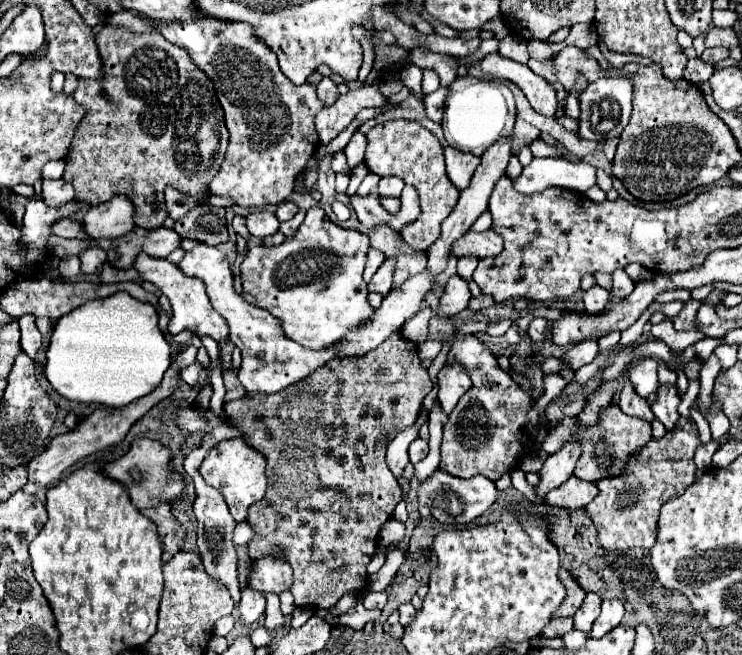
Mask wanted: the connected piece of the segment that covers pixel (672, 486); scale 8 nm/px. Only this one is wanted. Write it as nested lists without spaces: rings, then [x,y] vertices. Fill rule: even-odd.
[[[684,418],[678,420],[676,428],[666,432],[660,440],[650,440],[626,466],[626,470],[616,478],[598,480],[598,496],[584,506],[586,514],[592,518],[598,544],[604,550],[628,550],[628,548],[652,548],[656,542],[656,526],[660,508],[670,498],[684,494],[684,490],[696,480],[694,450],[700,446],[698,428],[694,422]]]

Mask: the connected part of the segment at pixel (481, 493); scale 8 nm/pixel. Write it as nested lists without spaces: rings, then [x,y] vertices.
[[[436,470],[434,476],[428,478],[424,484],[420,484],[420,488],[418,488],[418,502],[430,506],[432,516],[438,522],[448,524],[448,526],[472,522],[474,518],[484,514],[496,502],[496,496],[498,496],[498,490],[492,480],[488,480],[484,476],[474,476],[470,480],[462,480],[462,478],[446,474],[444,470]]]

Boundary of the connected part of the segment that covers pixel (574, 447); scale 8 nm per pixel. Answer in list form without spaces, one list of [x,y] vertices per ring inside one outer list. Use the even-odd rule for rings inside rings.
[[[568,440],[556,454],[550,454],[540,470],[540,484],[536,486],[538,496],[546,496],[552,488],[564,484],[570,476],[574,476],[576,462],[580,458],[580,442]]]

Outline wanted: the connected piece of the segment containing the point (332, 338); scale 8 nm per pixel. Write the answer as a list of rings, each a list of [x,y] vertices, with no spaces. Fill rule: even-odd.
[[[314,206],[306,212],[304,222],[292,238],[280,246],[254,246],[248,250],[240,266],[244,292],[256,298],[256,306],[268,310],[280,320],[286,338],[302,346],[322,350],[340,340],[342,334],[354,330],[372,316],[368,304],[366,282],[362,280],[368,236],[358,230],[346,230],[330,222],[322,208]]]

